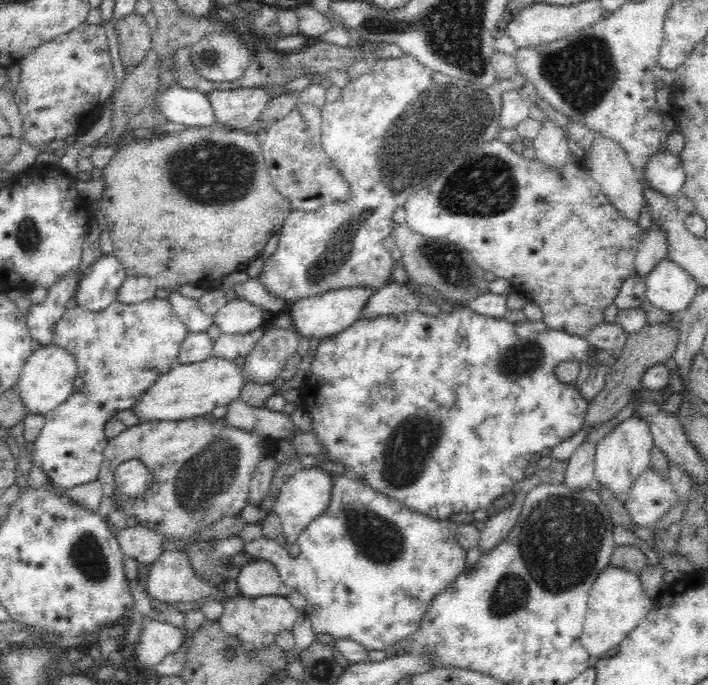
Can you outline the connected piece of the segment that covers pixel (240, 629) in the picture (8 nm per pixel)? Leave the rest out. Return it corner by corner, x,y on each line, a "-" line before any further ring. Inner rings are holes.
244,597
227,598
223,602
224,614
218,619
222,631
230,634
244,644
248,650
274,646
275,637
281,631
292,630
294,621
298,619
299,610
294,608
286,597

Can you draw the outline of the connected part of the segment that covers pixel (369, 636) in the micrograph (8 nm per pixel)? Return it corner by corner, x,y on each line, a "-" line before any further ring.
338,474
332,476
332,490
330,490
330,504
326,506
326,510
322,511
306,528
299,534
297,538
300,548
300,554
296,558
296,562
274,562
280,578
290,591
298,592
304,596
306,600
306,608
304,612
306,617
311,621
314,633
328,634
336,639
349,639
358,644
362,644
368,651
388,651
391,645
409,639
409,637
419,628
420,622
431,606
431,601
436,597
438,592
442,592
446,586
452,586
455,578
461,572
464,572
466,566
466,552
456,540
457,523
448,520
438,520
425,514
420,514
415,510
406,508
397,500
388,498
384,493
379,493
371,486
364,483
360,478
349,474

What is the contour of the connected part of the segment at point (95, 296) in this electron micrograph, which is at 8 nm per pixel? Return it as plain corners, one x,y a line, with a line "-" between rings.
113,253
103,255
83,273
73,294
77,306
92,312
104,310
117,300
119,288
126,277
125,269

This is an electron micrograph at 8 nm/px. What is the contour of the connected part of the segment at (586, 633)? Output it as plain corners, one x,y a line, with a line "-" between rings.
604,570
596,577
589,592
587,614
583,621
583,632
581,633
581,644
587,650
589,656
596,656
600,659
602,654
622,644
624,638
638,626
639,622
648,615
653,602
643,592
641,581
638,576
625,574
622,570

